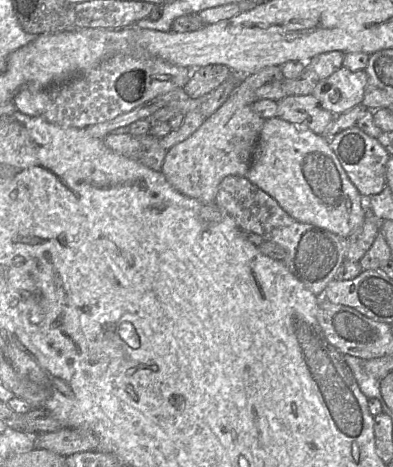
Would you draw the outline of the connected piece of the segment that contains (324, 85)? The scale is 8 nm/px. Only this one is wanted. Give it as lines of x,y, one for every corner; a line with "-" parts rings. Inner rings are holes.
342,66
330,77
320,80
313,95
325,110
339,116
362,104
367,81
366,71
351,71

